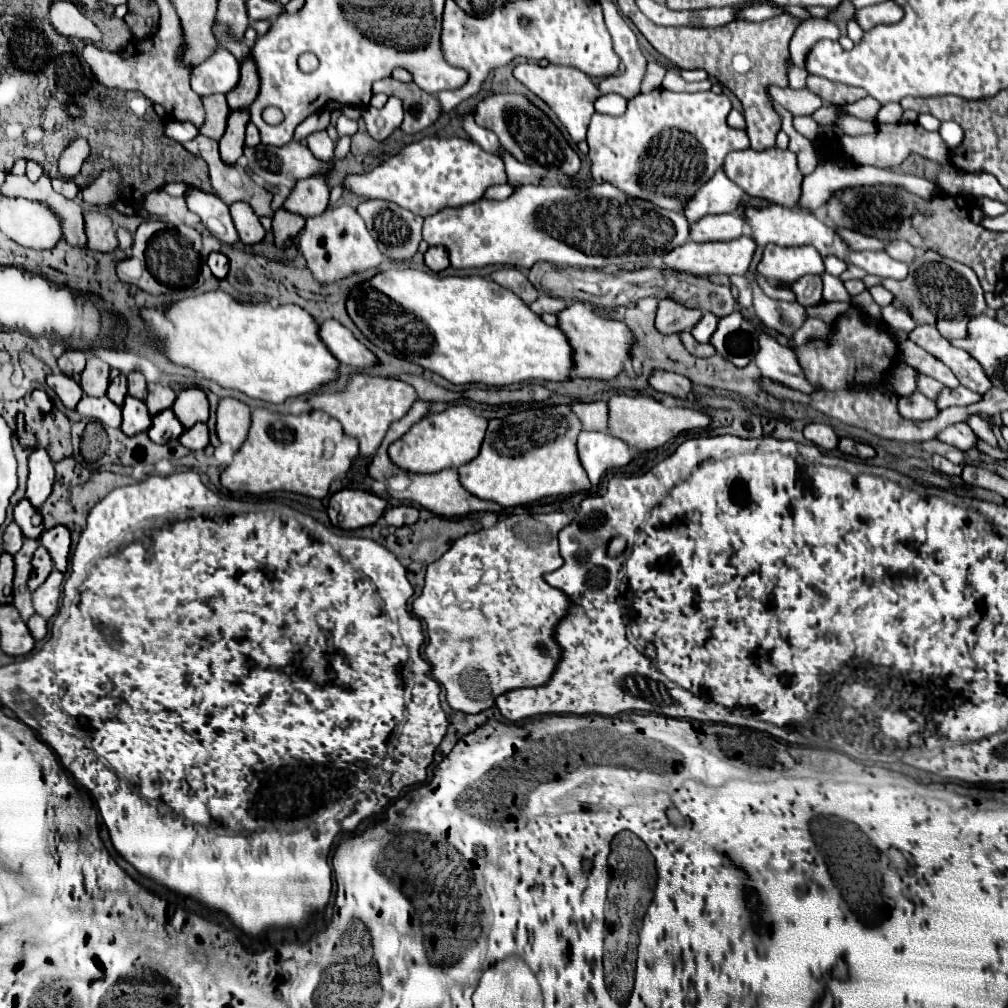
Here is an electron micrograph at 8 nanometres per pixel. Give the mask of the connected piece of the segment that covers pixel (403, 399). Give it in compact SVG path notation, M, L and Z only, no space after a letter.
M353 374L349 386L343 392L321 392L309 398L309 404L313 410L323 410L325 414L331 414L331 418L339 420L347 436L355 438L359 442L359 456L369 458L377 452L379 444L383 442L383 436L391 422L405 416L405 412L415 402L417 394L415 388L403 380L393 378L379 378L369 374Z

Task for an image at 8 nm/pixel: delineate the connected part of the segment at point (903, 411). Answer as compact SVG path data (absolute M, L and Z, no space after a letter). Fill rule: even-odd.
M921 392L899 398L899 414L909 420L931 420L939 414L935 400L925 398Z

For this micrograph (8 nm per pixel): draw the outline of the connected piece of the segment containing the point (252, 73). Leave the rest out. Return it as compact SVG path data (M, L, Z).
M249 58L247 64L241 66L241 80L239 84L227 94L227 104L229 110L239 110L239 108L249 108L259 92L259 76L253 60Z

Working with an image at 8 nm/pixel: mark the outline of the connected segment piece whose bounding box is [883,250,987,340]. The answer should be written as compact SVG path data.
M931 250L923 252L913 260L913 264L909 266L909 276L905 280L883 280L883 286L911 310L917 322L935 326L947 340L967 336L969 320L987 310L985 296L975 272L969 266L943 258Z

